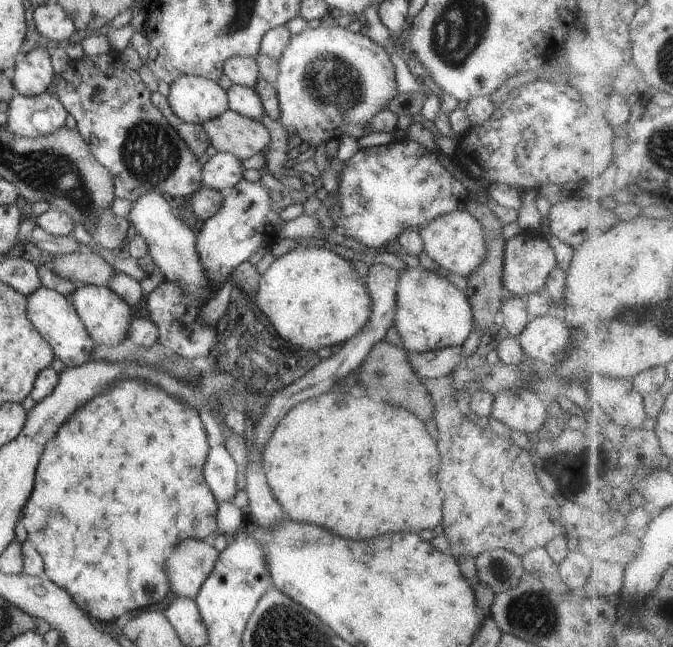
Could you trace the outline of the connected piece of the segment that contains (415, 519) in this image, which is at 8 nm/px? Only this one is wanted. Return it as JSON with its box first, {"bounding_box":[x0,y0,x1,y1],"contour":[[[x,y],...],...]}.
{"bounding_box":[261,390,443,540],"contour":[[[338,390],[323,392],[321,395],[309,398],[294,405],[279,421],[262,451],[261,458],[264,474],[267,483],[270,485],[274,496],[281,502],[288,519],[301,523],[312,523],[330,529],[334,534],[350,540],[360,540],[360,538],[376,538],[386,533],[418,533],[424,528],[434,530],[440,527],[442,522],[443,498],[439,485],[439,464],[440,453],[437,442],[432,438],[428,429],[424,427],[424,422],[413,412],[393,405],[391,402],[376,401],[366,395],[350,390],[340,392]]]}

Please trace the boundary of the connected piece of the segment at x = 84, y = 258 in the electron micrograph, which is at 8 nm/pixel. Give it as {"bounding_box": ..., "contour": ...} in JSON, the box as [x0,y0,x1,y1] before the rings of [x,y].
{"bounding_box":[51,249,116,286],"contour":[[[82,249],[78,253],[53,255],[51,261],[52,271],[58,276],[82,285],[107,286],[107,282],[111,281],[111,276],[116,273],[108,262],[88,249]]]}

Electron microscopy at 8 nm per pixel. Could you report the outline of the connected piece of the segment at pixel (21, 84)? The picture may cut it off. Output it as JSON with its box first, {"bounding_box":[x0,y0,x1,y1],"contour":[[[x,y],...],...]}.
{"bounding_box":[11,48,54,95],"contour":[[[43,48],[31,50],[20,64],[15,64],[11,81],[17,94],[38,95],[50,89],[54,82],[54,71],[50,52]]]}

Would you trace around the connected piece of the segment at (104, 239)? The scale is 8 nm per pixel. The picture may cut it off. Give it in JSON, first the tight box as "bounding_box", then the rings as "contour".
{"bounding_box":[90,209,130,251],"contour":[[[106,209],[100,214],[98,224],[90,236],[94,237],[98,245],[112,251],[126,238],[128,230],[130,223],[126,217],[117,217],[110,209]]]}

